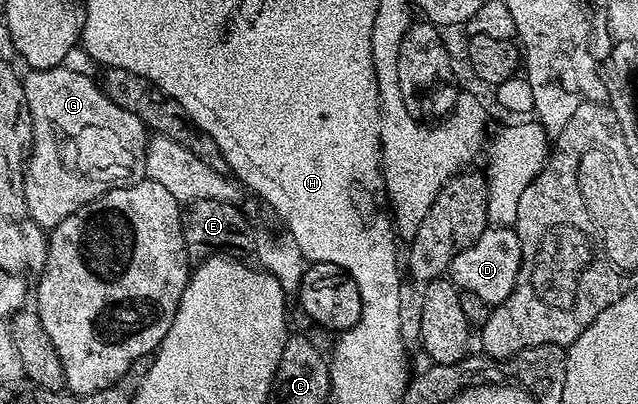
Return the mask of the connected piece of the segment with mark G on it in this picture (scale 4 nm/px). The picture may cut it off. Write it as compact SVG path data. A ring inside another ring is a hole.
M57 67L54 69L33 69L27 75L29 77L25 76L23 82L24 90L28 92L28 106L30 107L30 115L32 116L32 147L30 156L26 162L24 198L28 204L30 215L38 222L41 229L45 231L55 229L58 223L62 223L62 219L74 215L74 211L78 211L86 203L98 199L103 193L108 192L109 189L121 189L127 185L133 185L134 183L145 180L146 147L148 146L150 133L142 123L142 119L138 119L138 115L126 111L126 107L118 107L118 103L111 101L97 82L96 85L92 82L93 78L89 74L70 71L66 67Z

